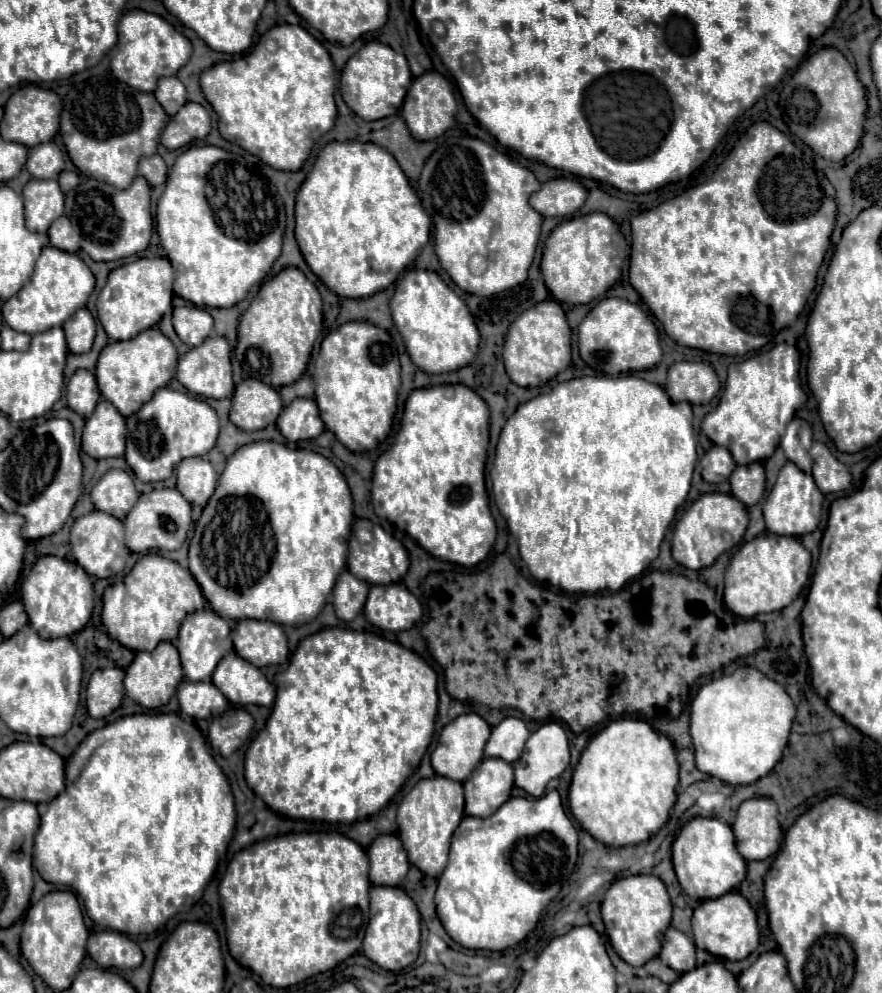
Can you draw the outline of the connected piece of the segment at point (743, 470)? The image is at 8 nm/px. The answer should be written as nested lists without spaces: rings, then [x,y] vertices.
[[[760,462],[748,466],[736,466],[734,480],[730,476],[730,486],[734,486],[734,498],[746,506],[758,504],[764,494],[764,466]]]

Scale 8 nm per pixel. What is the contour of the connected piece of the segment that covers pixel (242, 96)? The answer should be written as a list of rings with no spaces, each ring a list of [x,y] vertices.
[[[278,24],[260,36],[252,54],[218,62],[204,70],[200,76],[200,86],[206,100],[218,114],[218,128],[226,140],[258,156],[272,168],[294,172],[300,170],[300,166],[308,158],[312,144],[334,126],[334,74],[336,70],[328,50],[314,36],[310,36],[302,26]]]

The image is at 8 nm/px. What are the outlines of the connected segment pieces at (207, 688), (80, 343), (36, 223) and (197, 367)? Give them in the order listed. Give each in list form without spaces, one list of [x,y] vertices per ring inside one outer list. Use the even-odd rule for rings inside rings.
[[[182,680],[178,686],[182,712],[192,718],[216,718],[228,708],[226,696],[212,682]]]
[[[80,308],[70,320],[64,322],[62,328],[66,332],[66,342],[68,342],[70,352],[82,354],[92,348],[96,322],[94,322],[94,316],[88,312],[88,308]]]
[[[30,180],[22,192],[26,226],[34,232],[48,232],[50,222],[64,212],[64,194],[56,180]]]
[[[210,336],[200,346],[190,348],[186,354],[178,358],[178,370],[176,370],[178,382],[196,396],[206,398],[226,398],[234,392],[232,382],[232,364],[230,364],[230,344],[224,336]]]

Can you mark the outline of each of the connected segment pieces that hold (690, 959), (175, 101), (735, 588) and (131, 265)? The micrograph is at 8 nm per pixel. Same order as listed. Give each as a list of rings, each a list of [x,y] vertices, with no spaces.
[[[670,926],[662,940],[662,952],[658,956],[666,966],[678,974],[696,968],[696,948],[694,942],[674,926]]]
[[[176,76],[160,78],[154,96],[158,98],[158,102],[164,106],[166,114],[170,114],[170,116],[174,116],[186,104],[186,88]]]
[[[764,532],[754,540],[744,542],[732,556],[726,568],[724,602],[734,614],[742,618],[754,618],[762,612],[782,610],[800,594],[800,590],[808,582],[810,566],[812,556],[798,538]]]
[[[138,258],[114,268],[96,302],[98,320],[106,334],[112,340],[130,340],[138,332],[156,326],[164,312],[172,308],[172,282],[174,268],[166,258]]]

